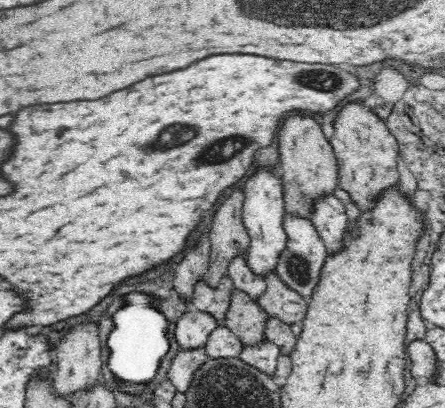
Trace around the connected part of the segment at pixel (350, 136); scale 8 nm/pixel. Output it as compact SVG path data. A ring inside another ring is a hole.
M361 102L347 105L337 113L333 124L334 135L329 142L338 161L340 187L360 212L371 211L379 205L379 197L385 195L387 189L401 185L397 171L400 153L396 137L386 127L385 120Z

